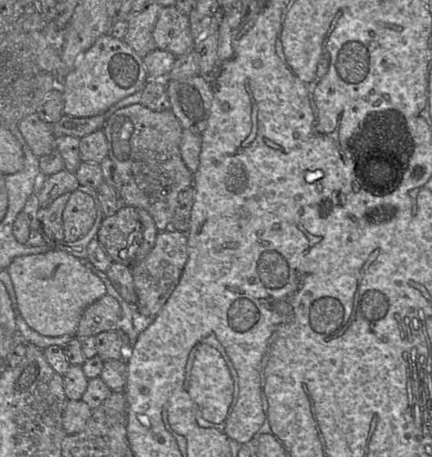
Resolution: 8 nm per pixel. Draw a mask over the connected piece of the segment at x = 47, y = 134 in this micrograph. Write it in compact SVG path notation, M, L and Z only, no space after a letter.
M37 112L26 116L18 123L20 132L29 148L37 157L49 154L55 149L52 124L43 122Z

